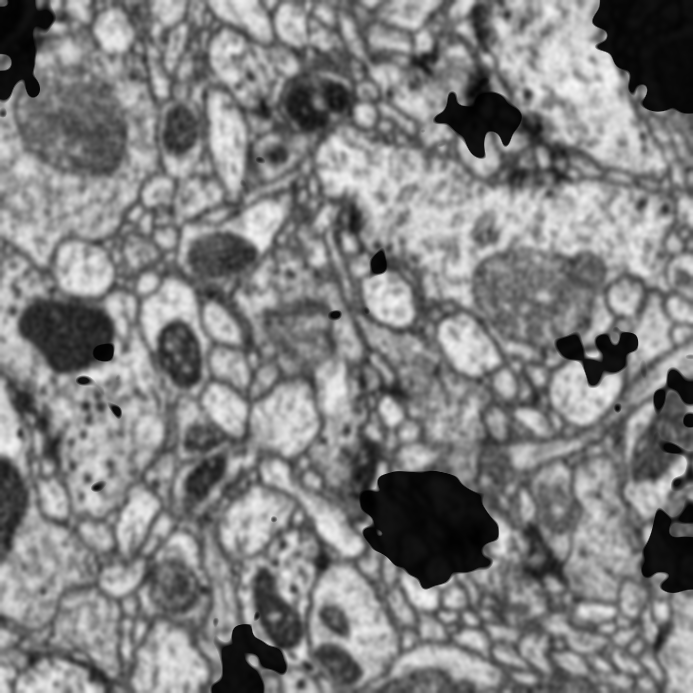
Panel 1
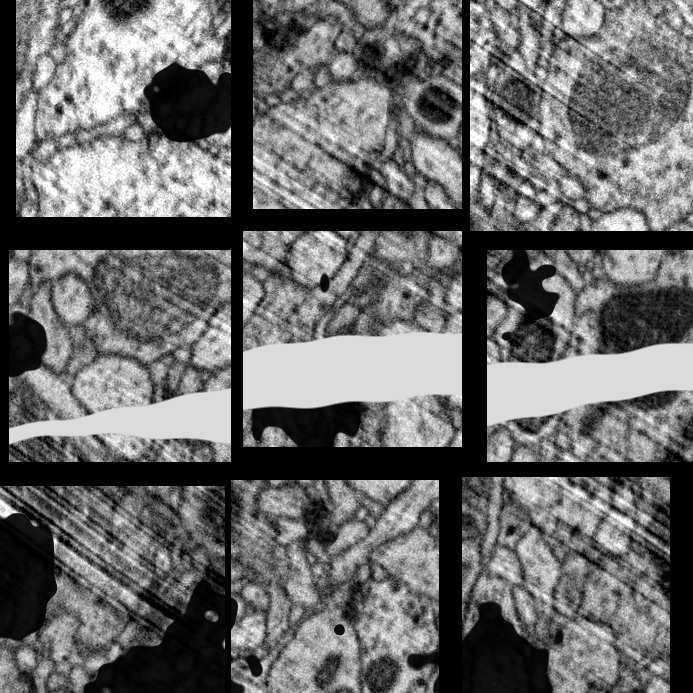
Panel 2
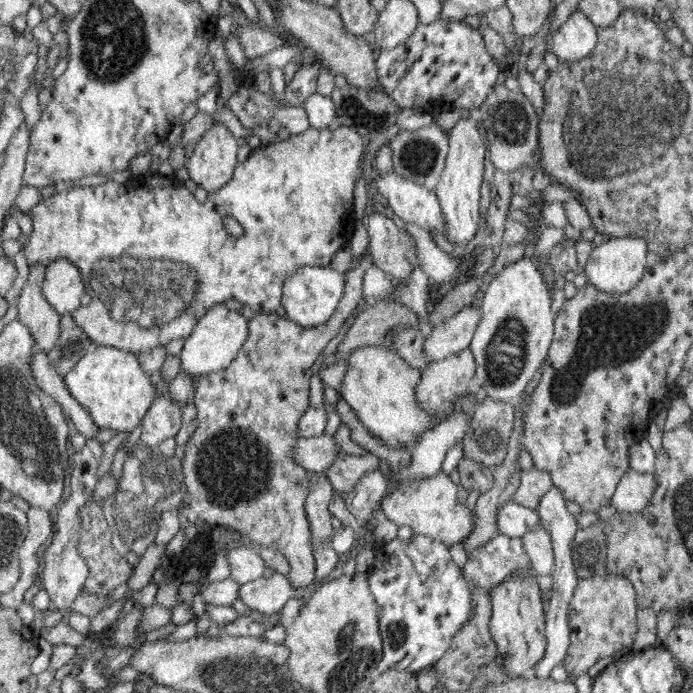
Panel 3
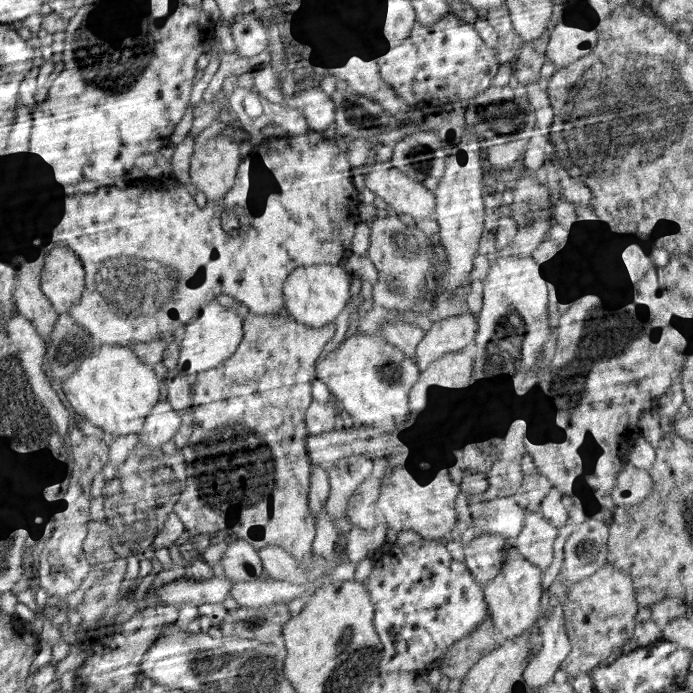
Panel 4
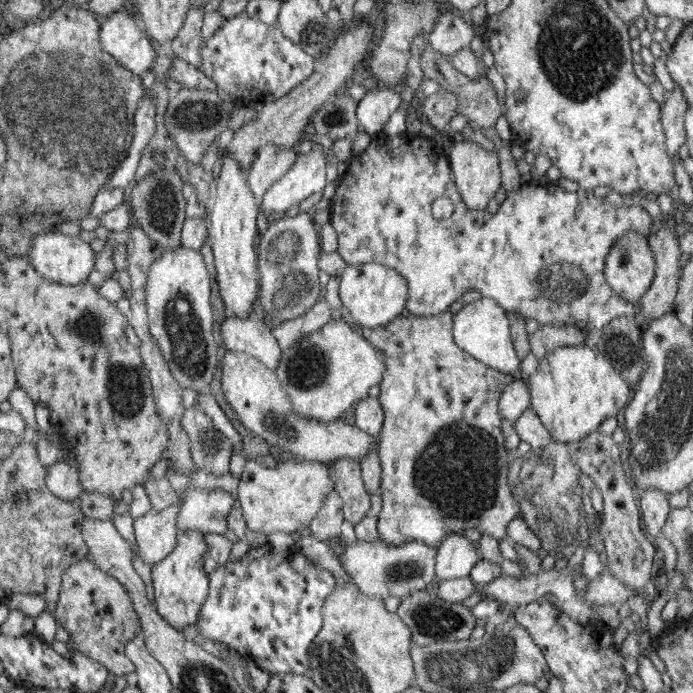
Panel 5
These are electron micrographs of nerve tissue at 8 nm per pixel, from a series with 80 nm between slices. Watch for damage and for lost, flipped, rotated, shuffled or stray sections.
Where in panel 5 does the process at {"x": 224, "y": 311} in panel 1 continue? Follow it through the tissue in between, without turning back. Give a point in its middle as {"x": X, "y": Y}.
{"x": 242, "y": 334}

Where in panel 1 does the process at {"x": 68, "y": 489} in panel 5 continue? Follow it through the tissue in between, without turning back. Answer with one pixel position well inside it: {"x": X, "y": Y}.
{"x": 54, "y": 501}

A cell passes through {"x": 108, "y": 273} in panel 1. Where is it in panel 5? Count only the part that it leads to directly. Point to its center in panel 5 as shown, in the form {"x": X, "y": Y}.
{"x": 66, "y": 260}

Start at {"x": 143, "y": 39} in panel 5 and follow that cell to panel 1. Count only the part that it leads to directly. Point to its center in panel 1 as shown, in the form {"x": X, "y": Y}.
{"x": 113, "y": 33}

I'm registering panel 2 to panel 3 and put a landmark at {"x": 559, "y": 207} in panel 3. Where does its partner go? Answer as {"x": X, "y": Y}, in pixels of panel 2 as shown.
{"x": 564, "y": 181}

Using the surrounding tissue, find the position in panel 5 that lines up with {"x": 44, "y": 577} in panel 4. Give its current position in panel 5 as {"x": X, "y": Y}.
{"x": 648, "y": 577}

